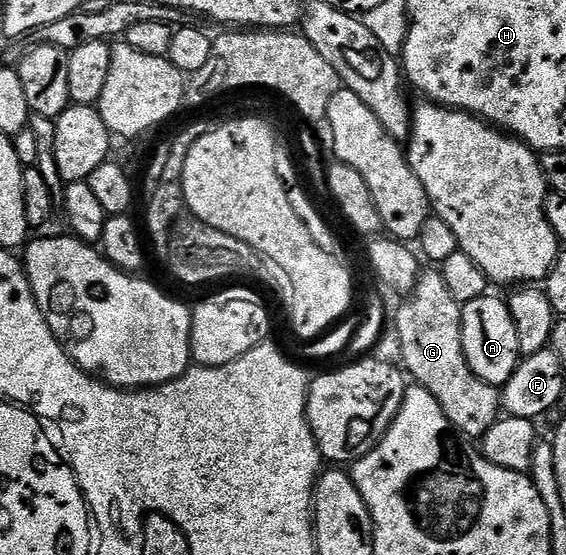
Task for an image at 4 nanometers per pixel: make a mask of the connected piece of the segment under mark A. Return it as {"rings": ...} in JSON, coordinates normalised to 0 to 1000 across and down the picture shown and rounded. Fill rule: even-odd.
{"rings":[[[857,532],[816,551],[816,618],[830,661],[859,690],[889,697],[919,656],[915,596],[908,596],[908,575],[898,559],[896,541],[887,533]]]}

